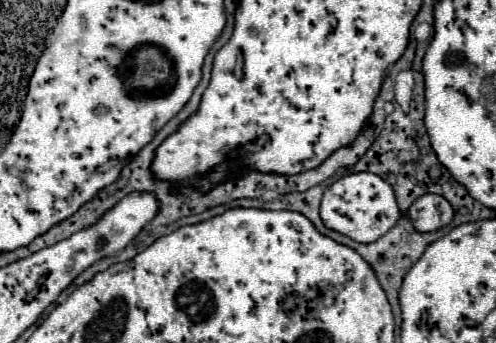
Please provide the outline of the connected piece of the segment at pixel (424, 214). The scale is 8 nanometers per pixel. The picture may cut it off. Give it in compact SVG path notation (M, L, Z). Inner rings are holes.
M426 193L409 209L409 218L419 232L431 232L447 226L453 218L451 204L437 194Z

